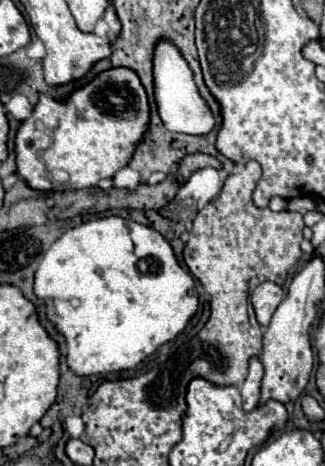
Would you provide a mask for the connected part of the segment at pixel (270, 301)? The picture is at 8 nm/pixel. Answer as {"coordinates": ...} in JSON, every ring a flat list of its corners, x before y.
{"coordinates":[[263,282,259,284,253,294,251,294,251,304,255,308,255,314,257,314,257,320,263,328,269,326,271,322,271,316,273,312,277,310,277,306,281,304,285,292,281,286,273,284,273,282]]}

